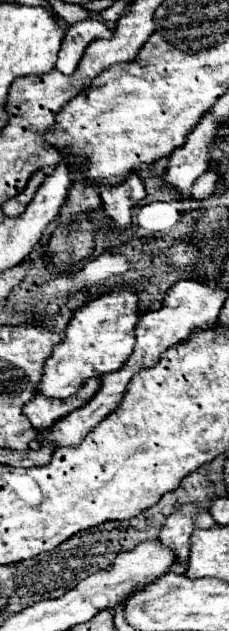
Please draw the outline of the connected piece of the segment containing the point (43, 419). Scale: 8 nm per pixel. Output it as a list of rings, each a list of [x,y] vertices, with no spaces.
[[[90,379],[74,397],[68,397],[68,399],[48,399],[48,397],[36,395],[24,407],[24,415],[32,421],[34,429],[48,431],[56,421],[60,421],[74,409],[82,407],[84,403],[88,403],[98,389],[100,389],[100,379]]]

